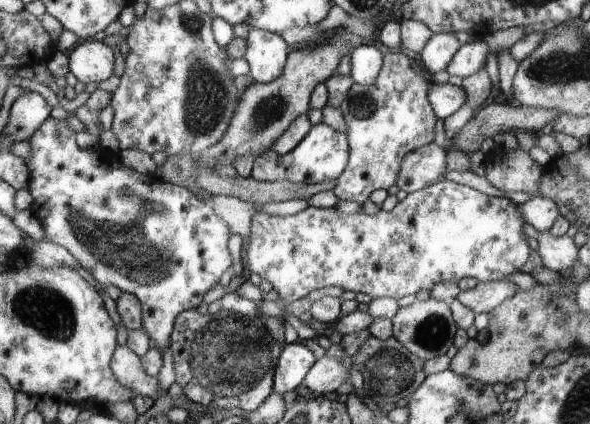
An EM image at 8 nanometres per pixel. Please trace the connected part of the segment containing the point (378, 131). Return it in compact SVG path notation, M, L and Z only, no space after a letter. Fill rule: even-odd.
M390 50L384 51L383 68L381 68L381 74L375 84L369 86L355 83L351 86L347 98L340 107L347 126L346 136L348 137L348 148L351 150L351 155L344 174L335 181L336 186L333 188L333 194L337 198L364 204L375 190L387 191L397 184L405 156L409 156L409 152L413 152L417 148L434 143L438 117L428 100L429 86L428 81L419 72L413 70L411 60L405 54Z

